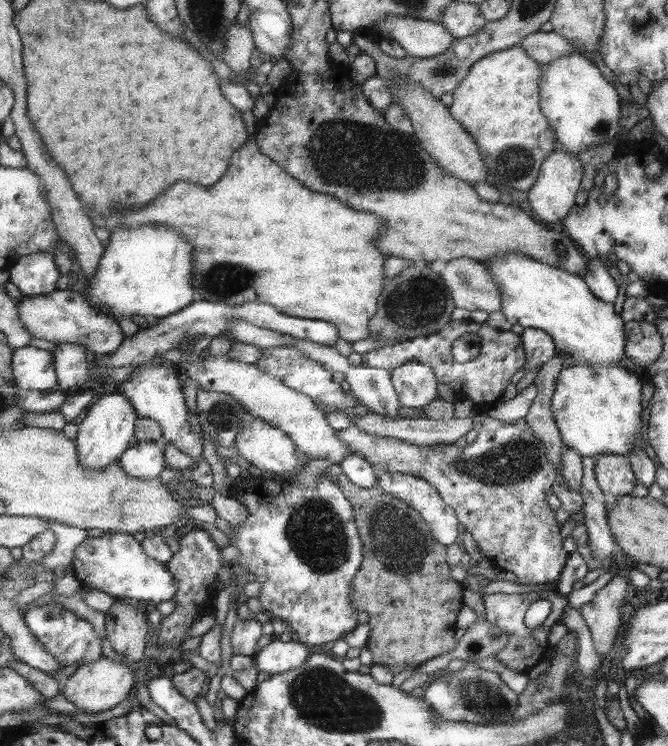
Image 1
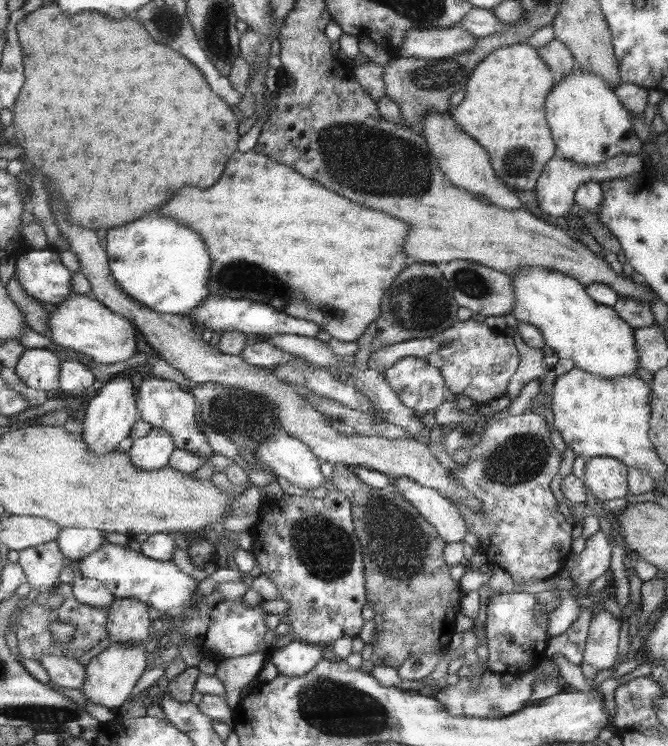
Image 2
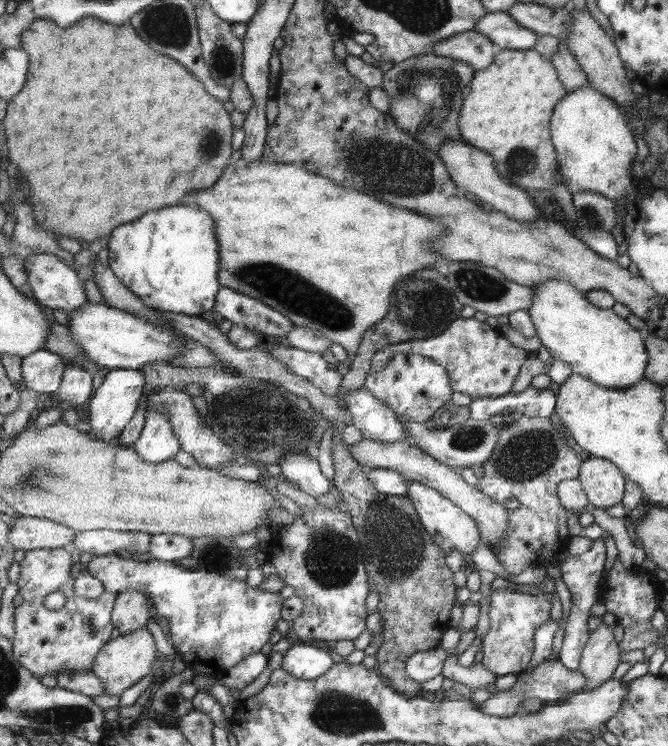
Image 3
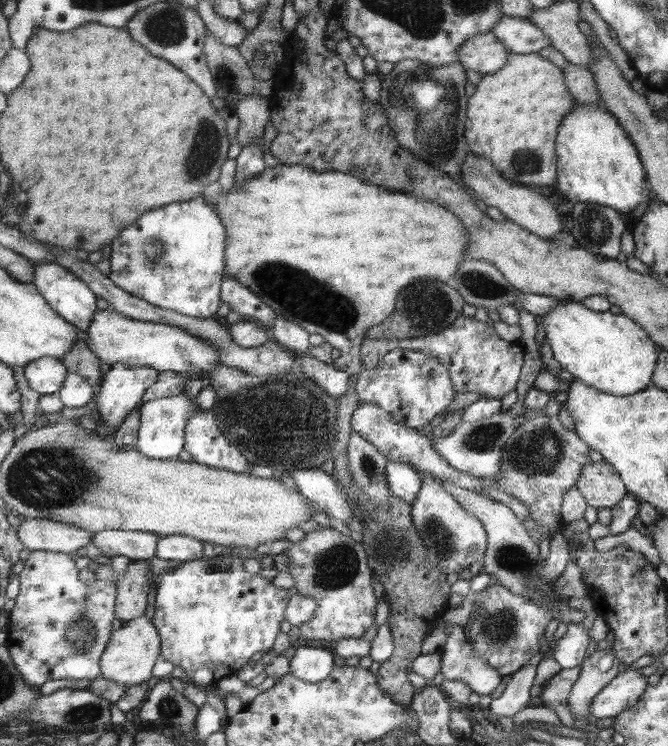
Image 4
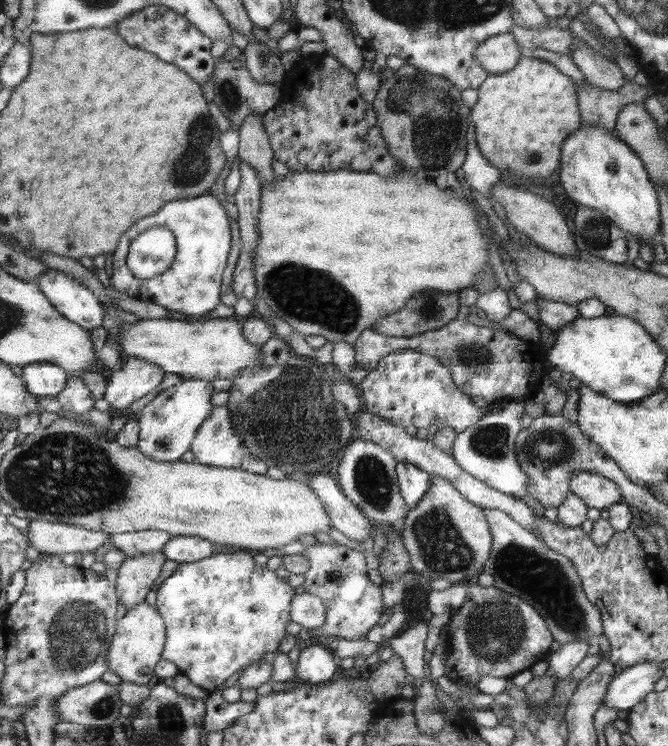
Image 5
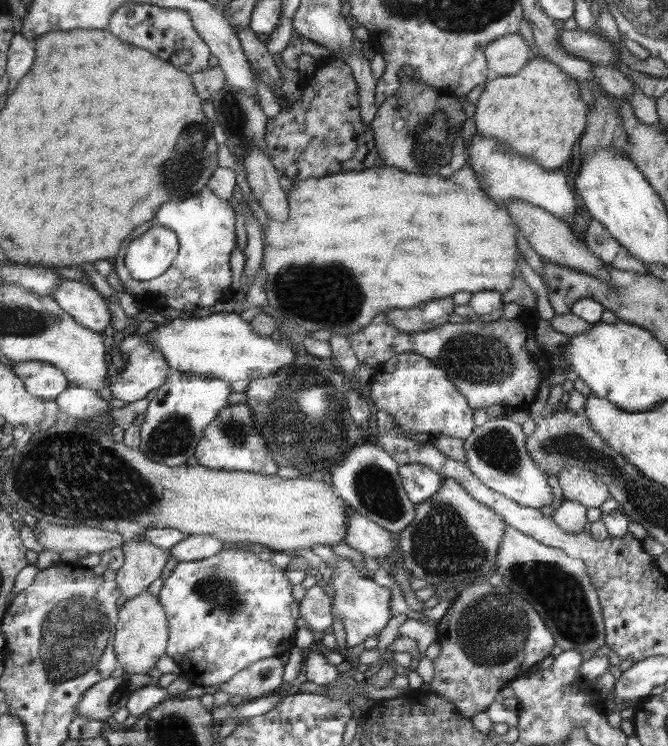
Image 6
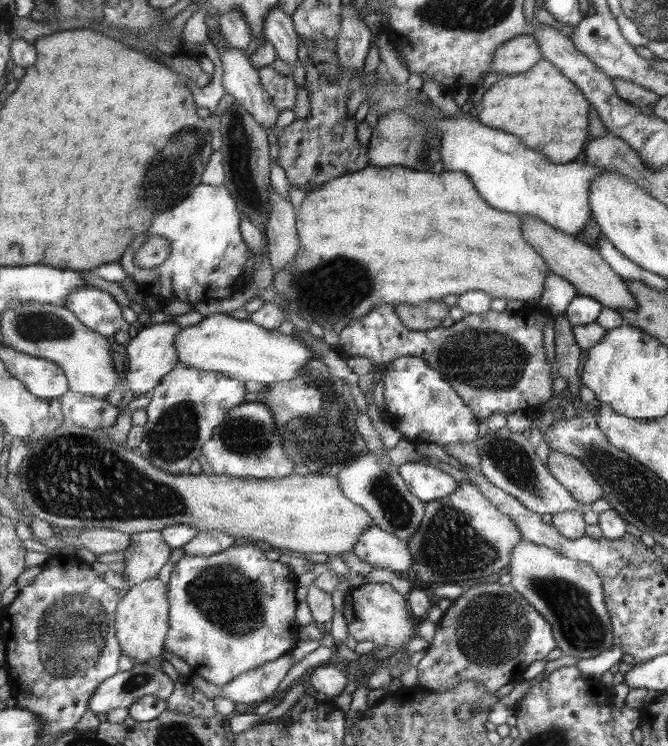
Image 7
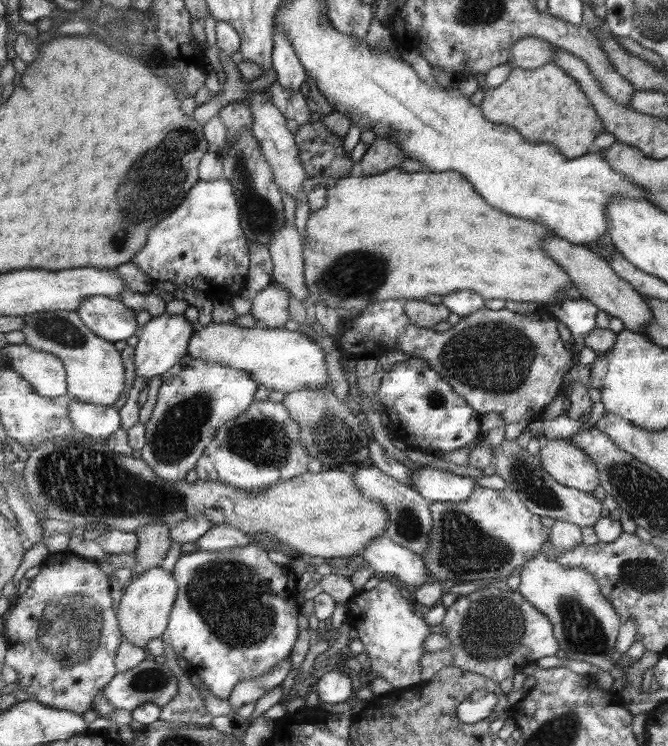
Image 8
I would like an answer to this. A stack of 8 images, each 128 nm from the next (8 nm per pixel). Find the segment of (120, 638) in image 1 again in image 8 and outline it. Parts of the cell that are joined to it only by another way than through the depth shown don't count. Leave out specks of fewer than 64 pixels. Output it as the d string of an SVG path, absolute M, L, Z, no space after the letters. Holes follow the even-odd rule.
M151 523L139 527L134 532L138 537L138 546L133 552L135 568L143 572L160 566L170 544L170 529L165 523Z

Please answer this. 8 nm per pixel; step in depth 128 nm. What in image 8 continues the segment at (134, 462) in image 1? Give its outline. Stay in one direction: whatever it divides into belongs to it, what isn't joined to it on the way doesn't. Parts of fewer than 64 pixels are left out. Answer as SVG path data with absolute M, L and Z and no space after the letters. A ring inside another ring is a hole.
M186 355L166 373L160 375L156 402L144 424L144 444L140 448L143 462L155 476L165 482L184 481L206 445L214 438L215 430L227 420L245 412L251 405L257 381L247 371L207 363Z

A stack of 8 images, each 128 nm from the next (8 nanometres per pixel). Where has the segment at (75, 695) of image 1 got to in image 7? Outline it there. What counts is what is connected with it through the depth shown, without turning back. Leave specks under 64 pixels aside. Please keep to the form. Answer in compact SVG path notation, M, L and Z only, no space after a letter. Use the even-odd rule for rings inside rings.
M157 576L122 592L115 617L115 634L118 635L123 653L133 658L134 665L142 665L161 652L169 628L169 606L167 585L159 581Z

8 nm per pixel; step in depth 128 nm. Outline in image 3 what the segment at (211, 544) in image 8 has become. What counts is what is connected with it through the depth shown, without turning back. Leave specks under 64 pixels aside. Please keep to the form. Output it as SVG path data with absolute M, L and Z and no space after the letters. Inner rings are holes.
M178 534L150 535L147 551L152 559L161 562L173 562L179 558L190 556L191 539Z

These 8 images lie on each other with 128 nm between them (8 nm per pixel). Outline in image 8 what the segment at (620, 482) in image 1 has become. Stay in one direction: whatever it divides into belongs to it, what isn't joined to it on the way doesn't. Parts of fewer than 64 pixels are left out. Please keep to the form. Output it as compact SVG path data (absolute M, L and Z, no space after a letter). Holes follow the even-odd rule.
M541 439L542 468L560 485L598 494L598 470L589 455L566 439Z

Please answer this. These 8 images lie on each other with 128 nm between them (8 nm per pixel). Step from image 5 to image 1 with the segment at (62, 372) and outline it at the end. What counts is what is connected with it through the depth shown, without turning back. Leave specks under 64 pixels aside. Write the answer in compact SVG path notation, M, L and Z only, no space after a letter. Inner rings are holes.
M23 346L13 350L13 375L16 387L41 392L52 392L58 388L55 355L52 352Z

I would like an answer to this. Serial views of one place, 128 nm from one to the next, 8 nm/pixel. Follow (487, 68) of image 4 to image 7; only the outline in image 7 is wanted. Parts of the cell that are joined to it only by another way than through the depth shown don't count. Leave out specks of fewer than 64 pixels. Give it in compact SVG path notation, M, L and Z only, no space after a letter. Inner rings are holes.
M519 35L495 48L489 71L502 76L523 73L540 59L541 54L535 38L531 35Z

